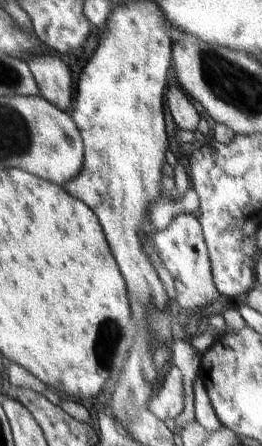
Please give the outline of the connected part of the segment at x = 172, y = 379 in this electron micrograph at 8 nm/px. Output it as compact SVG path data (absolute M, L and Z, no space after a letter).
M173 365L163 372L160 381L160 393L149 402L149 411L162 422L176 420L184 409L185 393L183 391L183 376Z

